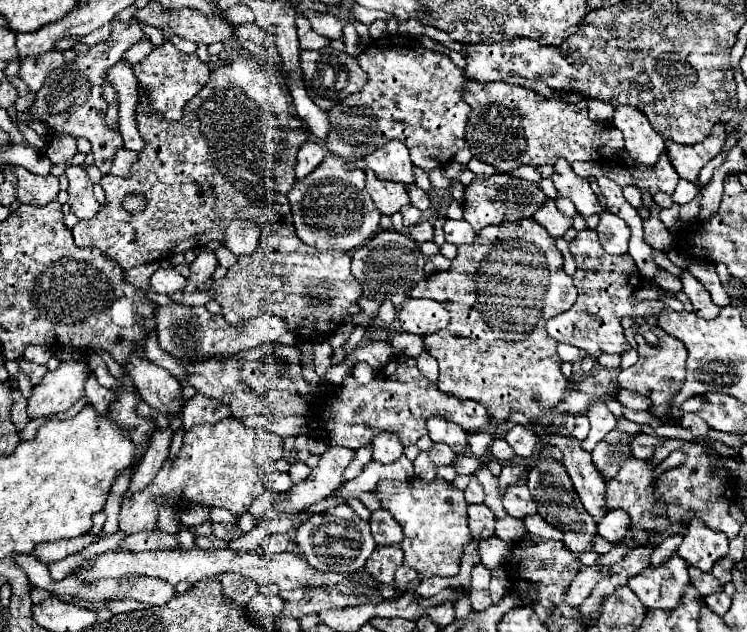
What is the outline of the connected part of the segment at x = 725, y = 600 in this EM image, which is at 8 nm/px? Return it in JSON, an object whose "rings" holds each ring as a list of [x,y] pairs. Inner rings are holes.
{"rings":[[[718,591],[718,593],[712,593],[712,595],[704,597],[704,603],[706,603],[708,607],[712,607],[714,613],[724,615],[724,613],[728,611],[728,607],[730,607],[730,597],[728,597],[724,591]]]}

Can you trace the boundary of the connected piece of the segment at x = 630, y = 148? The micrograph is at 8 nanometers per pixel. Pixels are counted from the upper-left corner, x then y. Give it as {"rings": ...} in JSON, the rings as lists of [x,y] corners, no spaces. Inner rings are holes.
{"rings":[[[618,107],[614,113],[614,127],[624,135],[624,151],[640,165],[652,167],[666,149],[664,139],[652,129],[646,115],[636,107]]]}

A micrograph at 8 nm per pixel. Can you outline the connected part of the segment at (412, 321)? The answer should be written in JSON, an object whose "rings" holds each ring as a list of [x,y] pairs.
{"rings":[[[408,299],[402,305],[398,319],[404,331],[418,335],[436,333],[450,323],[448,311],[432,299]]]}

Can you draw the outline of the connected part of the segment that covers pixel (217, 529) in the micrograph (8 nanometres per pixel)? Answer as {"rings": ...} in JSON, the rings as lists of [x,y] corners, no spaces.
{"rings":[[[212,523],[212,529],[214,529],[214,535],[224,541],[232,541],[242,535],[242,529],[236,523]]]}

